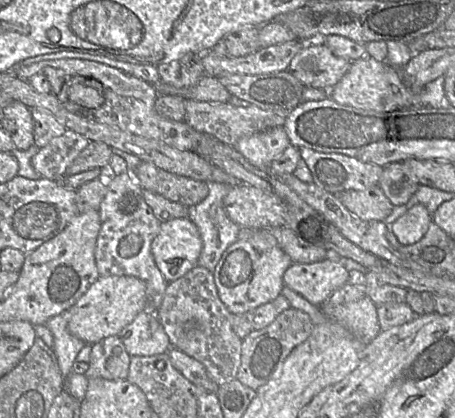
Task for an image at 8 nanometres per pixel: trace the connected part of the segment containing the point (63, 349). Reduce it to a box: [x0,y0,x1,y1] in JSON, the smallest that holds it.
[45,309,86,388]

